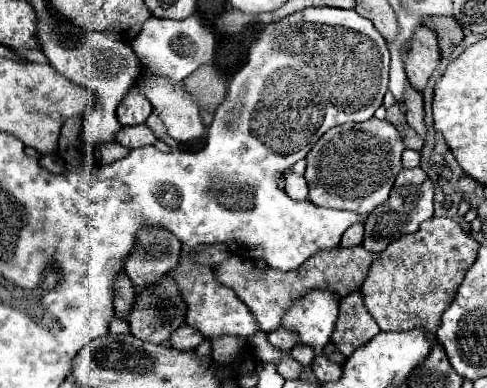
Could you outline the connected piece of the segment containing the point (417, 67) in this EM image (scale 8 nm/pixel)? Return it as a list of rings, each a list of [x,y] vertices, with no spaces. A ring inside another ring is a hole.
[[[420,27],[412,37],[408,51],[404,53],[406,75],[410,85],[418,91],[424,91],[428,79],[438,67],[438,61],[440,61],[440,49],[436,35],[428,27]]]

